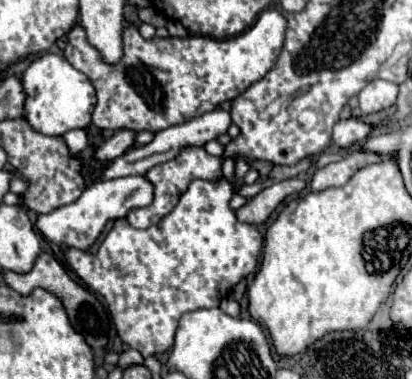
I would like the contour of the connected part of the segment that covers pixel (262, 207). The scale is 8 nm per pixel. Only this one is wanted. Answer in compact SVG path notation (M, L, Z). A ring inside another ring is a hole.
M291 178L277 182L269 188L263 188L257 196L249 198L239 210L237 210L237 220L247 222L247 224L263 224L271 212L293 192L301 192L305 188L305 180Z

